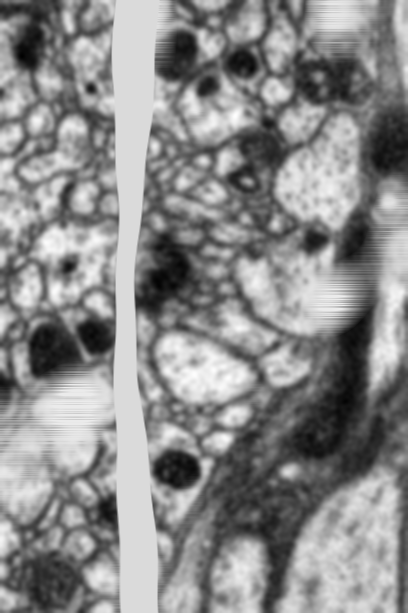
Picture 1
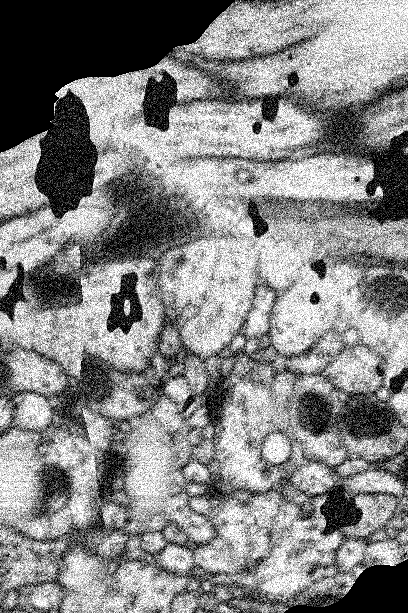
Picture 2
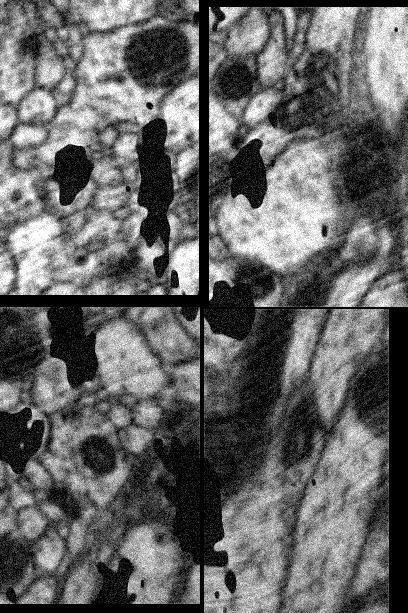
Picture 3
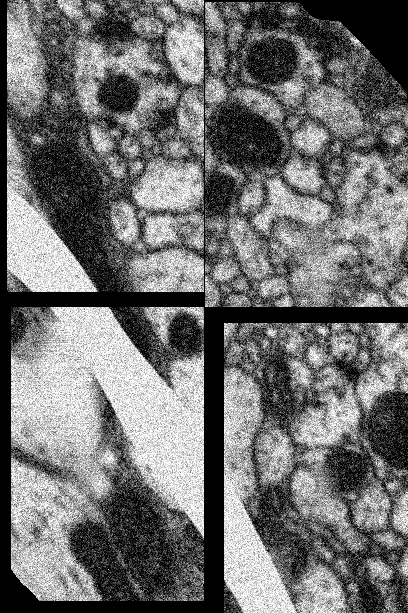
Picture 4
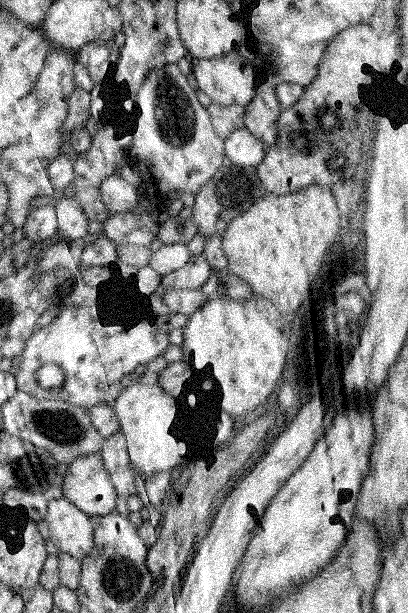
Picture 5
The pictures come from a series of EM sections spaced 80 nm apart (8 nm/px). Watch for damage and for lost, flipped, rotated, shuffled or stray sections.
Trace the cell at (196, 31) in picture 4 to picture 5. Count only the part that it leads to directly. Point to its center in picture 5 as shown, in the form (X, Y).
(70, 531)

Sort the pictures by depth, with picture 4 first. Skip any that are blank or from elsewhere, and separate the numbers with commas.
4, 3, 1, 2, 5

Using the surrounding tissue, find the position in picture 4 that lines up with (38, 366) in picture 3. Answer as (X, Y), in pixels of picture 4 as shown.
(211, 138)

